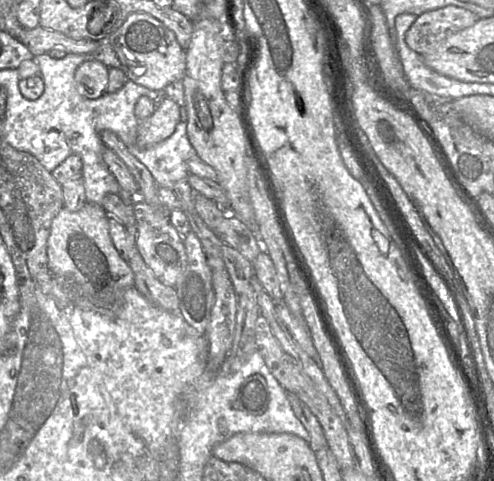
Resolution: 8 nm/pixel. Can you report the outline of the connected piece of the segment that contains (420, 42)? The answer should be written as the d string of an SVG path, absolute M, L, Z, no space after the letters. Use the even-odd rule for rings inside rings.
M452 5L427 11L417 16L405 40L411 50L424 56L448 36L471 27L478 19L473 12Z

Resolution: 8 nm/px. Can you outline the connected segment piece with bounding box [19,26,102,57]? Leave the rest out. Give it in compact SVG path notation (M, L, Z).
M38 26L35 29L23 29L21 41L34 57L47 54L52 49L64 50L67 54L93 54L102 42L75 40L60 32Z

